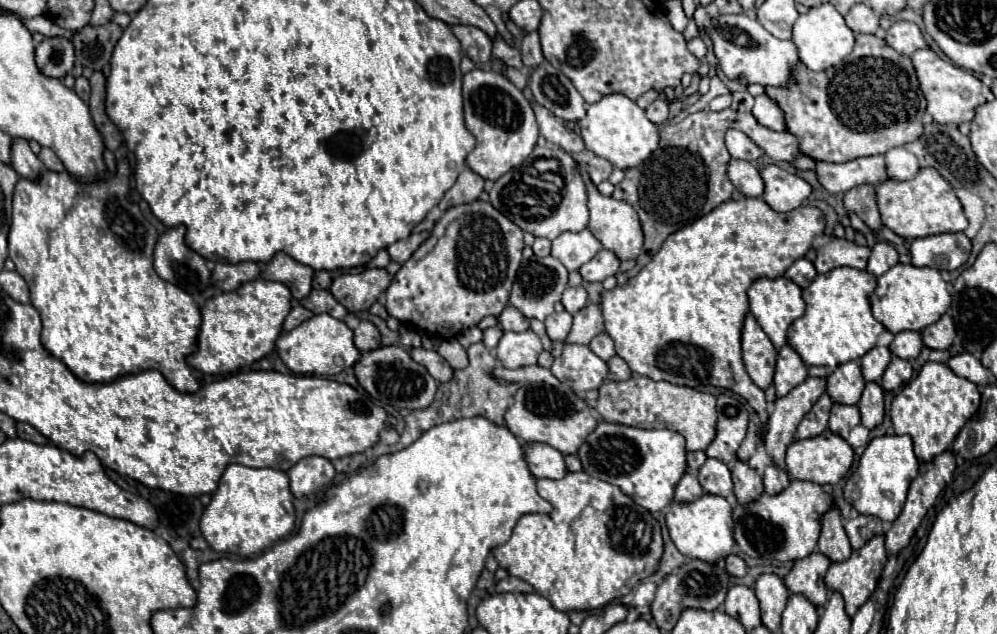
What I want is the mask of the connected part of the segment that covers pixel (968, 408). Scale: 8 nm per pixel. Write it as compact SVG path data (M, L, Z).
M927 362L921 372L893 398L891 422L897 434L909 434L913 438L915 456L929 462L933 456L951 448L961 426L979 410L979 400L981 392L973 382L953 374L953 370L945 364Z

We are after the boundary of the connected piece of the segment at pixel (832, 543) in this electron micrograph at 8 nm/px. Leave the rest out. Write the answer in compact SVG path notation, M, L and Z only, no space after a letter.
M831 508L821 518L821 536L819 536L819 552L831 558L831 562L841 562L851 554L849 538L841 524L841 512Z

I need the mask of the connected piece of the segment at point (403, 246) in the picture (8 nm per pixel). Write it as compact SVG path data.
M427 232L411 234L411 236L403 238L403 240L393 242L393 244L387 248L387 252L389 252L389 256L391 256L391 260L393 260L393 262L403 264L403 262L407 262L407 260L409 260L409 256L411 256L419 246L421 246L421 242L423 242L425 238L427 238Z

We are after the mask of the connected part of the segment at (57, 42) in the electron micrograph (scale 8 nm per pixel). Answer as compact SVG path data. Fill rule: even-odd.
M45 38L35 48L37 66L45 76L63 78L75 62L75 48L69 38Z

